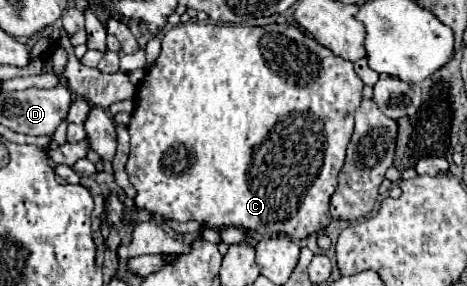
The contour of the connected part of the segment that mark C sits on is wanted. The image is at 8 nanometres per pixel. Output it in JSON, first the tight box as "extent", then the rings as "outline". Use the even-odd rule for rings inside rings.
{"extent":[126,21,364,239],"outline":[[[190,21],[190,23],[184,23],[184,25],[176,25],[172,29],[166,31],[166,35],[162,37],[162,53],[158,55],[156,63],[146,71],[144,79],[138,83],[138,89],[136,89],[136,107],[132,111],[132,117],[130,117],[130,123],[128,123],[128,133],[130,133],[130,157],[128,157],[128,163],[126,163],[126,173],[128,173],[128,179],[130,183],[134,185],[136,189],[136,197],[134,197],[134,203],[142,209],[148,209],[148,211],[154,211],[166,219],[174,219],[174,221],[198,221],[202,227],[214,227],[214,229],[226,229],[226,227],[238,227],[238,229],[250,229],[250,231],[256,231],[264,237],[274,237],[274,235],[288,235],[292,239],[306,239],[314,233],[324,233],[328,223],[332,221],[330,217],[330,199],[332,199],[332,193],[336,191],[336,181],[338,181],[338,173],[344,165],[344,159],[346,159],[346,147],[348,147],[348,141],[352,137],[352,129],[354,129],[354,111],[358,109],[360,101],[362,101],[362,87],[364,83],[360,81],[360,77],[354,73],[354,67],[350,61],[344,61],[340,57],[336,57],[330,49],[322,47],[318,41],[314,41],[312,37],[308,37],[304,31],[300,31],[298,25],[294,23],[282,23],[282,25],[266,25],[266,27],[236,27],[236,25],[214,25],[214,23],[198,23],[198,21]]]}

